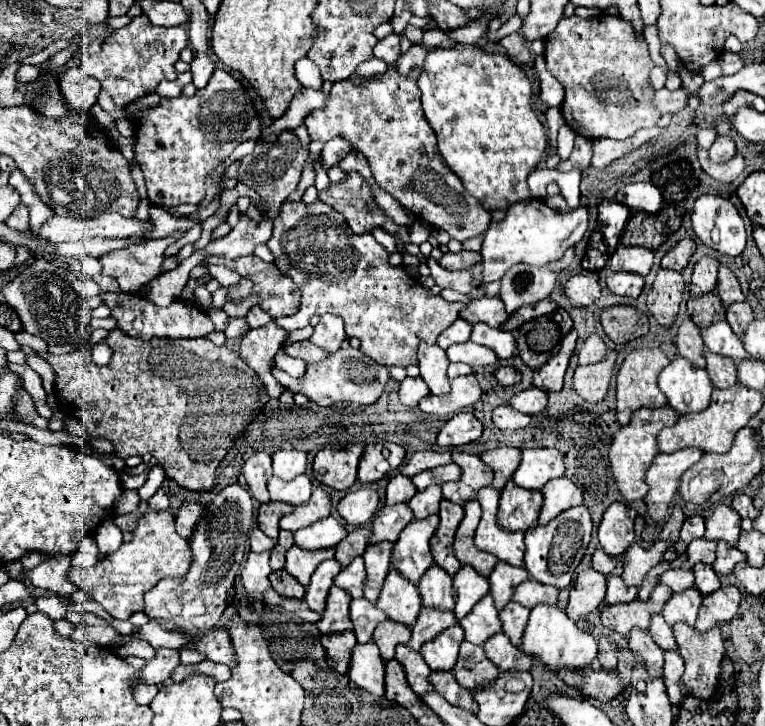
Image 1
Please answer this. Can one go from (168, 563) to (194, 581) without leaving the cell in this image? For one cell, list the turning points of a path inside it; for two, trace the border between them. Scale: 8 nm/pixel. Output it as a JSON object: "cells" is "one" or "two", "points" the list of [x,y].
{"cells":"two","points":[[143,610],[145,594],[152,590],[161,580],[165,578],[184,578],[189,573],[193,561],[193,553],[189,541]]}

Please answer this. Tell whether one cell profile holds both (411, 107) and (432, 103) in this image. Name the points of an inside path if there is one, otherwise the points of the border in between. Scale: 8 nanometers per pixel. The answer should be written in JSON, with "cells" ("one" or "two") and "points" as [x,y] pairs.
{"cells":"two","points":[[434,49],[427,54],[423,62],[418,85],[422,92],[421,100],[425,118],[435,131],[438,140],[437,146],[443,157]]}

